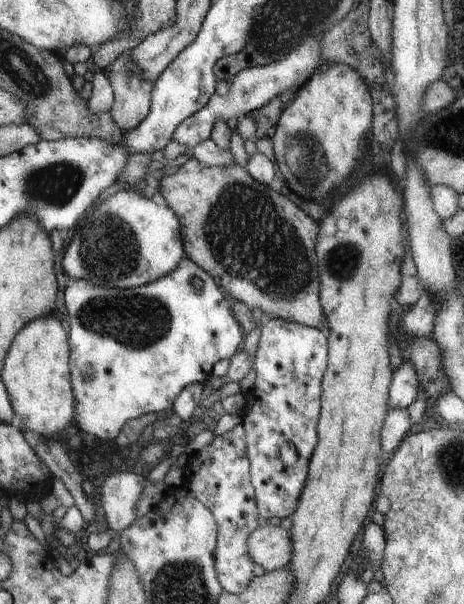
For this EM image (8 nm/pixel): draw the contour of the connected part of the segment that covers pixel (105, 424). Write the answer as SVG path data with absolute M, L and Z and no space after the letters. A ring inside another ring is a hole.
M189 258L183 259L173 272L139 287L97 288L83 280L71 280L65 290L65 306L71 322L71 385L78 403L75 406L78 430L97 439L114 440L125 422L171 409L185 386L205 385L212 376L213 364L235 355L243 342L243 330L217 283L209 271ZM195 276L203 280L199 290L191 282Z

